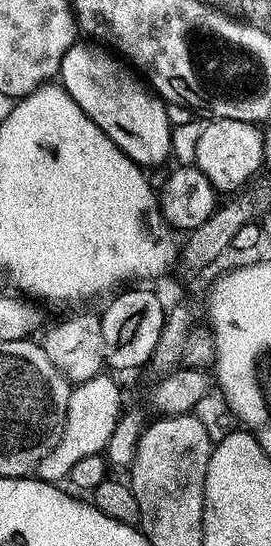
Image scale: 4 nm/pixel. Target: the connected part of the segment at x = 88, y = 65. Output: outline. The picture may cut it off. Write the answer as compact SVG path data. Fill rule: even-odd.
M77 42L66 50L60 63L58 73L59 83L78 102L78 106L87 116L130 157L135 164L149 166L160 164L172 156L173 125L168 125L168 112L165 101L153 94L146 87L145 81L127 63L121 62L111 51L103 52L101 45L96 42Z

